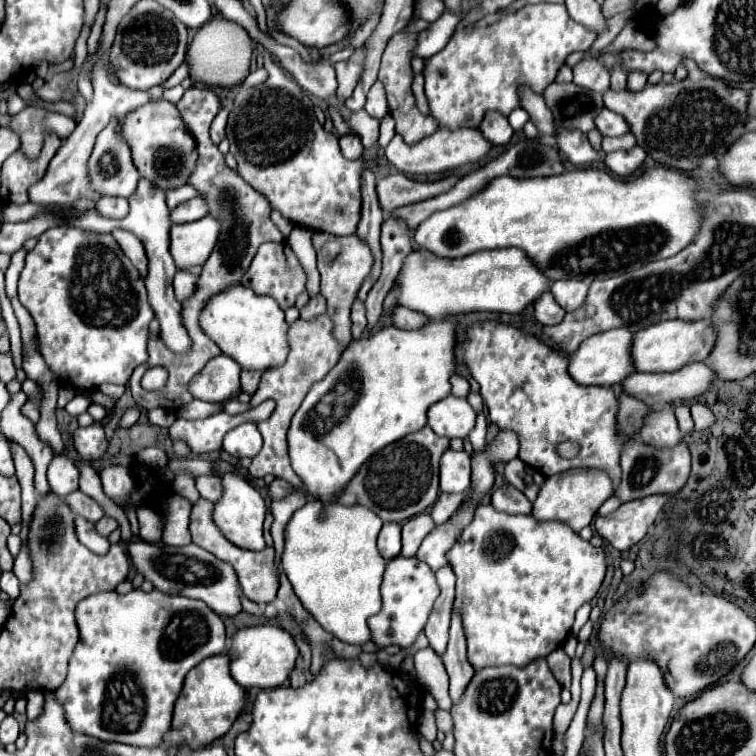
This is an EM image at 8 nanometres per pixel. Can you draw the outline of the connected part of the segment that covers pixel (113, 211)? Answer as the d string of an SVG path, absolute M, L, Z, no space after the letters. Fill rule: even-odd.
M101 197L97 201L97 211L103 217L111 217L111 219L123 219L129 211L127 199L125 197Z

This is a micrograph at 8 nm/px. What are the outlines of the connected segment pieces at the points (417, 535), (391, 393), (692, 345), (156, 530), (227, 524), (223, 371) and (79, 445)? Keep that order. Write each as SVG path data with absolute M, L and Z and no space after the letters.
M419 513L417 517L411 517L409 521L403 523L403 551L401 555L405 557L413 557L417 547L421 545L421 541L425 539L425 535L435 527L433 519L429 517L429 513Z
M443 317L441 321L427 321L427 325L413 331L401 331L393 325L383 327L369 337L351 341L345 347L341 361L337 361L325 379L315 383L303 399L287 435L291 465L311 495L329 503L333 493L345 487L367 457L427 425L427 409L451 395L451 377L457 369L455 343L457 323L451 317Z
M659 321L649 325L649 329L641 329L633 335L631 361L635 371L677 371L687 363L707 359L713 343L715 331L711 329L709 321Z
M139 505L137 507L137 519L139 519L139 527L141 527L141 533L139 533L141 539L145 539L149 543L161 541L163 527L161 527L161 517L159 517L155 507Z
M233 473L221 475L221 481L223 481L223 497L215 503L215 511L213 511L215 523L219 525L221 533L229 541L233 541L237 547L261 551L265 547L263 521L265 521L265 513L267 513L267 505L263 501L261 493L257 489L253 489L243 477L233 475Z
M227 355L213 357L197 377L189 383L189 391L195 399L223 403L241 391L239 383L241 367Z
M99 423L89 427L79 427L73 433L73 445L83 459L101 459L107 449L107 439Z

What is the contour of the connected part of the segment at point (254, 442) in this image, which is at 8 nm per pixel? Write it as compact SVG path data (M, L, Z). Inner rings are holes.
M255 423L231 429L223 439L223 449L233 457L255 457L261 451L261 435Z

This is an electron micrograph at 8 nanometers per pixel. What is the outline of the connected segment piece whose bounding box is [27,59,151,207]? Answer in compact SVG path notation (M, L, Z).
M97 59L97 65L93 67L93 73L91 73L91 81L93 81L93 97L87 103L75 131L63 141L61 149L51 159L45 177L41 181L33 183L27 191L31 203L49 207L49 205L73 205L77 201L83 201L85 197L99 199L99 195L89 187L89 179L87 179L87 159L91 155L97 133L101 133L113 117L125 117L129 111L151 101L151 95L147 91L131 91L131 89L115 83L109 77L109 65L105 59Z

